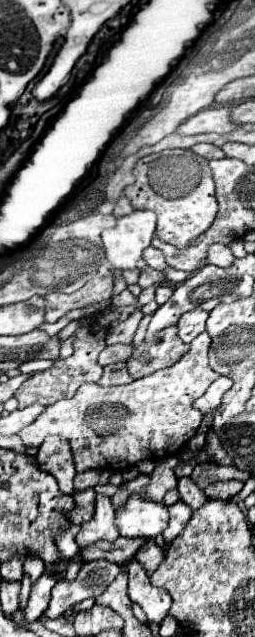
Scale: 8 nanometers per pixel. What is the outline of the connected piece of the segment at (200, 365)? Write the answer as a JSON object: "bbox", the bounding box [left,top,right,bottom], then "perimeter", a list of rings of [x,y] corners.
{"bbox":[19,332,219,472],"perimeter":[[[201,332],[185,358],[177,364],[153,372],[127,386],[85,384],[73,398],[55,402],[27,428],[19,432],[27,448],[38,448],[47,436],[61,436],[71,444],[77,472],[85,470],[119,470],[135,466],[147,458],[167,458],[177,454],[199,428],[203,414],[195,410],[193,402],[219,378],[209,366],[211,338]]]}

